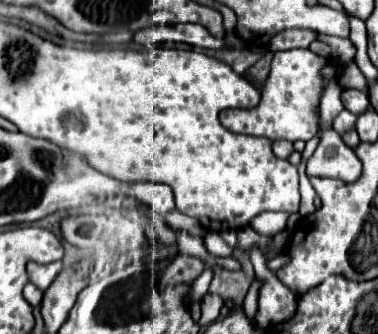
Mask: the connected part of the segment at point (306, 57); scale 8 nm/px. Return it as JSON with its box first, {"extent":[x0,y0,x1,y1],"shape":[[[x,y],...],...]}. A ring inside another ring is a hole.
{"extent":[219,49,329,143],"shape":[[[289,49],[289,51],[279,51],[273,57],[271,73],[269,77],[261,83],[261,101],[253,109],[245,111],[235,111],[235,109],[225,109],[219,113],[219,119],[225,129],[233,133],[243,133],[243,135],[255,135],[255,137],[267,137],[271,141],[277,139],[287,139],[291,143],[295,141],[309,141],[317,133],[317,115],[315,107],[319,105],[319,95],[321,95],[321,69],[329,63],[329,59],[319,57],[311,53],[309,49]]]}

